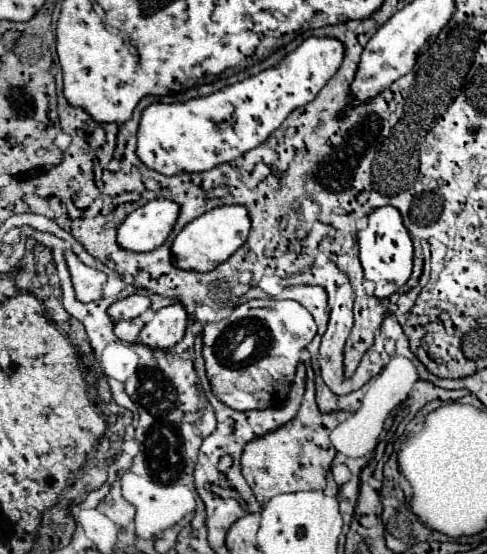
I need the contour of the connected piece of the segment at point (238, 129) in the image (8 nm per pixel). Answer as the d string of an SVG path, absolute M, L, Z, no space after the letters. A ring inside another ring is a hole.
M308 37L278 67L246 81L224 87L208 97L190 99L184 105L150 105L140 123L140 159L164 175L202 173L234 161L262 145L296 107L312 101L338 71L342 55L344 47L340 41Z

